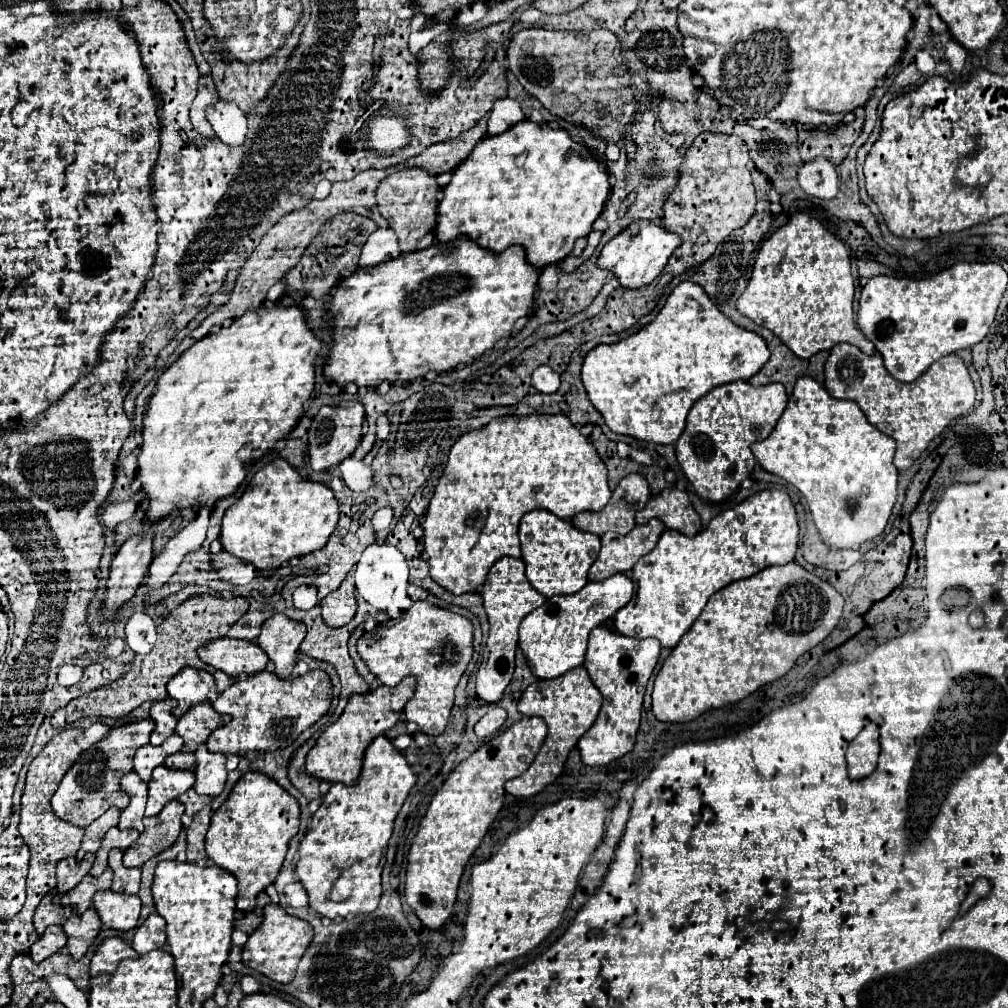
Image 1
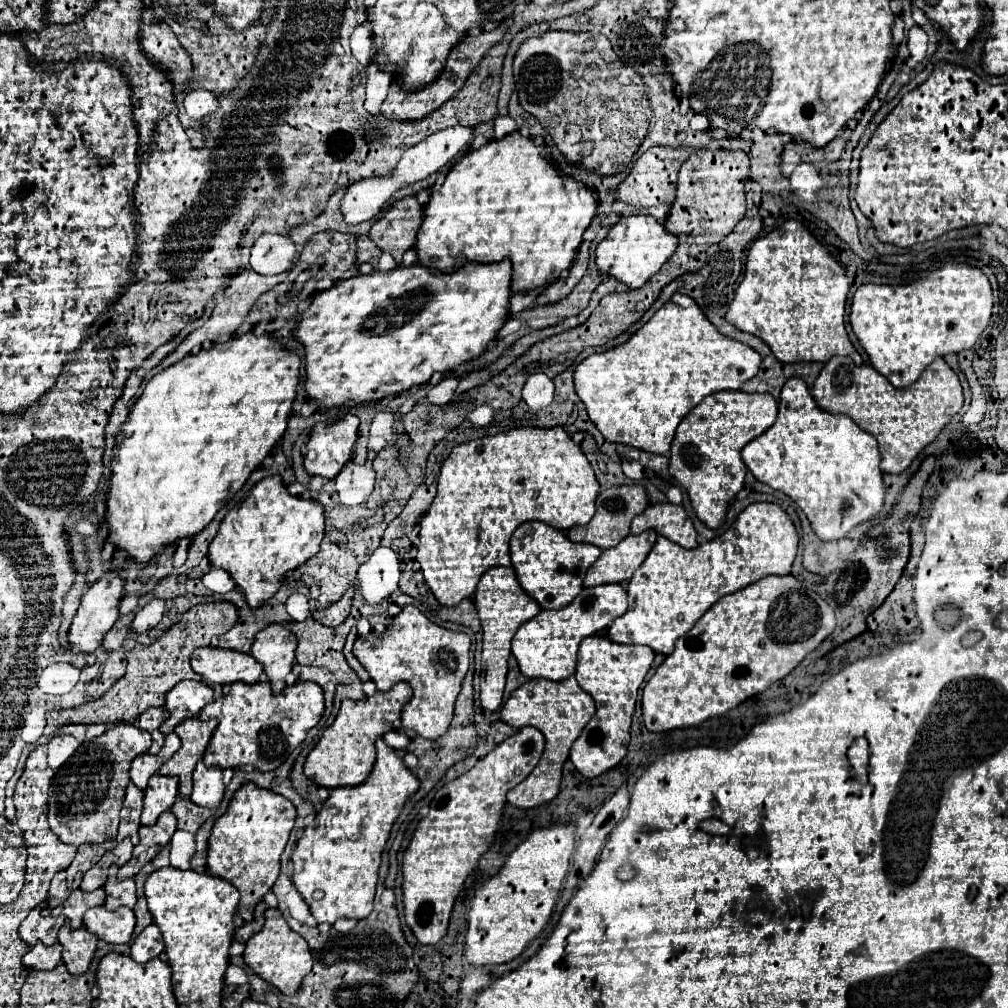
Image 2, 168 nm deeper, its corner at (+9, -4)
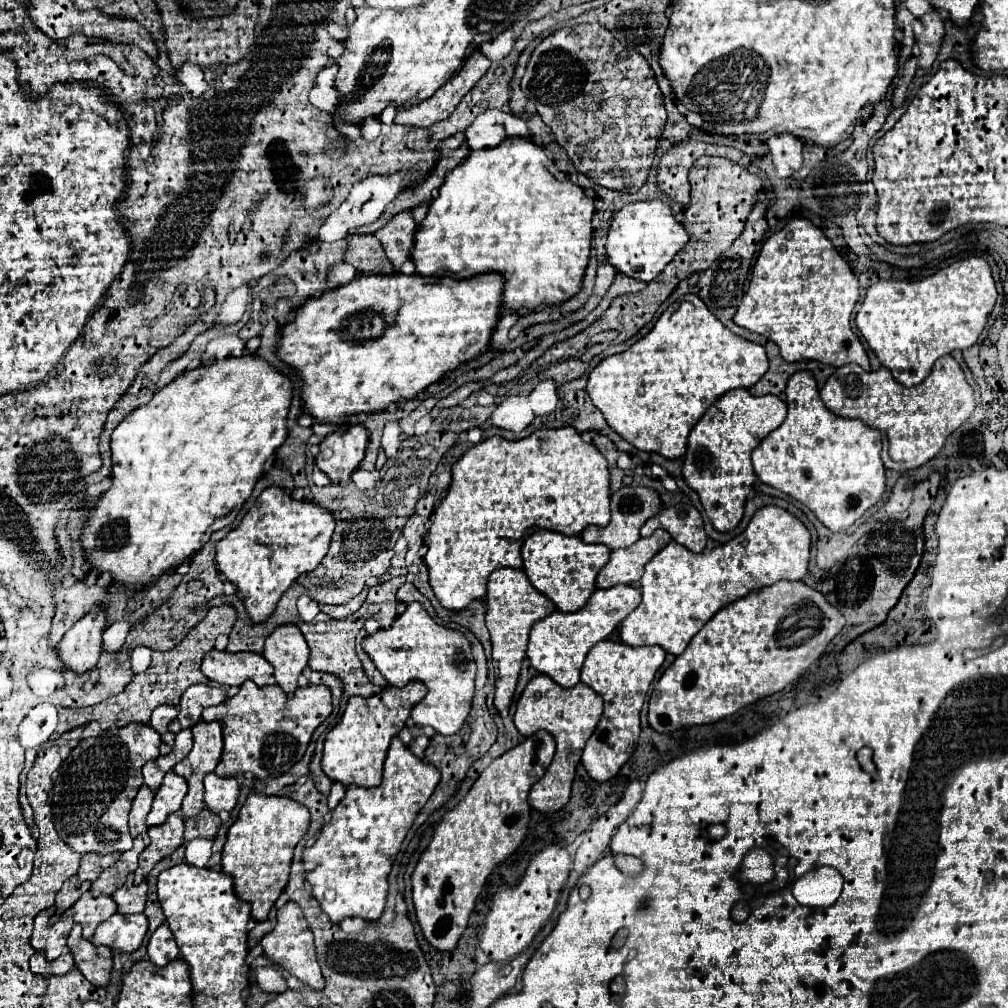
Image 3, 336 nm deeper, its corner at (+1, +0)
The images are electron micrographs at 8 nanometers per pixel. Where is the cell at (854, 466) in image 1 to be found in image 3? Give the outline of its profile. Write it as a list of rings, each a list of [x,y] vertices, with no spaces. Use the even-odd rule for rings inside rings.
[[[801,370],[795,372],[785,388],[785,402],[789,406],[785,422],[773,430],[751,454],[751,462],[755,468],[755,474],[761,482],[767,486],[773,486],[791,498],[805,504],[831,532],[847,530],[855,524],[857,518],[863,516],[865,510],[869,510],[881,494],[885,492],[885,468],[881,462],[881,432],[871,430],[861,420],[849,420],[839,418],[833,412],[827,410],[823,400],[819,398],[817,382],[811,372]]]

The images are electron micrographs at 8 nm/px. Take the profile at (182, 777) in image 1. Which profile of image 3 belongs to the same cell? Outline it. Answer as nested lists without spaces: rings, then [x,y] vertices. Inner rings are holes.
[[[167,772],[163,778],[161,788],[155,792],[153,808],[147,814],[147,826],[159,826],[167,820],[169,814],[177,812],[181,806],[181,800],[187,794],[187,782],[183,776],[177,776],[173,772]]]

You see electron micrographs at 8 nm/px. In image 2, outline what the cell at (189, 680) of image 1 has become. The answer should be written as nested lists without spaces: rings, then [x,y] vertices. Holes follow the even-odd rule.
[[[183,680],[175,684],[165,696],[165,708],[169,710],[169,718],[161,724],[161,732],[169,734],[177,724],[187,718],[195,718],[205,704],[213,702],[213,690],[205,682]]]

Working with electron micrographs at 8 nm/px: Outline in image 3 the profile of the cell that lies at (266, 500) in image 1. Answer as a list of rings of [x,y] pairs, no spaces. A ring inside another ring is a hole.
[[[281,488],[261,492],[257,506],[251,506],[241,524],[217,542],[217,570],[241,594],[253,624],[265,622],[283,592],[305,572],[315,570],[329,550],[335,528],[333,514],[315,502],[293,500]]]

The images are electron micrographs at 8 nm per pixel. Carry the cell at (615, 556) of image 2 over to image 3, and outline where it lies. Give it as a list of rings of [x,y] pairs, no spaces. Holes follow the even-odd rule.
[[[657,530],[649,538],[641,538],[635,542],[635,546],[613,550],[611,560],[597,576],[597,588],[611,588],[617,584],[633,584],[643,576],[645,564],[667,544],[671,542],[671,536],[665,530]]]

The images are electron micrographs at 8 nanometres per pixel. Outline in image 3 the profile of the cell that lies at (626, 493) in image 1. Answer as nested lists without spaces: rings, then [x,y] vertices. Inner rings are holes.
[[[633,486],[621,488],[621,490],[617,490],[611,496],[611,522],[609,522],[609,526],[605,526],[605,528],[589,526],[589,528],[585,528],[581,532],[581,538],[587,544],[605,544],[611,550],[615,550],[615,548],[629,548],[629,546],[633,546],[641,538],[639,536],[641,526],[649,518],[659,514],[659,510],[661,510],[661,500],[659,500],[659,494],[655,490],[651,490],[651,488],[633,488]]]

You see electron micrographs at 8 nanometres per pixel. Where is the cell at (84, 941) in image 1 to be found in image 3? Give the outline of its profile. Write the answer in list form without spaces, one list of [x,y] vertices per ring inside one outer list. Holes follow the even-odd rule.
[[[69,938],[69,952],[75,958],[77,968],[81,974],[95,986],[107,986],[111,982],[113,970],[113,952],[105,946],[93,946],[89,940],[81,938],[77,944],[71,944]]]

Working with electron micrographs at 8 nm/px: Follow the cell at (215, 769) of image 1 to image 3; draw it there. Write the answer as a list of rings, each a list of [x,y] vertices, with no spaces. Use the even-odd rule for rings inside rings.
[[[217,774],[205,776],[205,806],[219,814],[223,810],[231,812],[239,798],[239,784],[235,778],[221,778]]]

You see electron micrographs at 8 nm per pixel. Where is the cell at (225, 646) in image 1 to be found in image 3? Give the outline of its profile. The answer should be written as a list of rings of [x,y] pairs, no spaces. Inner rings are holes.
[[[219,652],[205,654],[201,672],[221,686],[241,686],[245,680],[253,680],[257,686],[267,686],[273,676],[273,666],[255,652]]]

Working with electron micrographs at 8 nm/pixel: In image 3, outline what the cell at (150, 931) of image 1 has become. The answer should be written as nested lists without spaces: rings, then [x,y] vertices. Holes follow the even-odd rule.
[[[161,924],[151,940],[149,940],[149,946],[147,946],[147,958],[157,964],[157,966],[167,966],[171,960],[175,960],[179,954],[179,948],[175,944],[175,938],[173,938],[173,932],[169,930],[167,924]]]

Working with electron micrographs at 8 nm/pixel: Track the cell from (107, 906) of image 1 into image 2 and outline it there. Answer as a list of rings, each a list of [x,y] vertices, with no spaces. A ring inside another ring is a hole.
[[[95,906],[85,912],[83,924],[97,938],[111,944],[127,944],[135,928],[135,914],[131,908],[121,906],[117,910],[107,910],[105,906]]]

